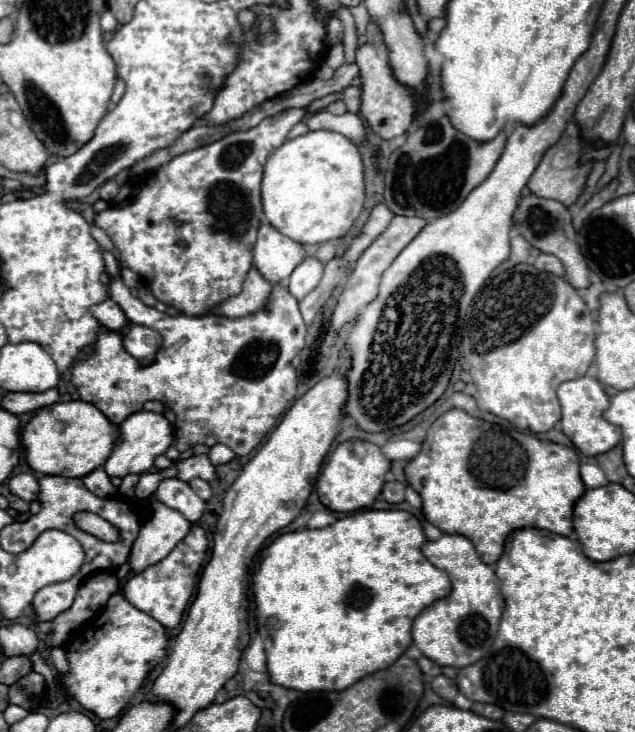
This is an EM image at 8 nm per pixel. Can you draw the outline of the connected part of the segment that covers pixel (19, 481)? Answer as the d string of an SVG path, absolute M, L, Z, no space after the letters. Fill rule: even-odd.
M30 473L14 475L8 481L8 487L10 487L10 493L18 495L20 499L24 499L28 503L38 497L38 479L36 479L36 475L30 475Z

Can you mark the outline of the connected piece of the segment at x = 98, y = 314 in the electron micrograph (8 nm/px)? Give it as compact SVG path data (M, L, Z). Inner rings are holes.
M106 299L98 305L94 305L90 311L98 319L98 323L110 331L120 331L126 325L124 311L112 299Z

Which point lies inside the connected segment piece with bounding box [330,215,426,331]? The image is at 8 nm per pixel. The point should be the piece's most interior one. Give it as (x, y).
(362, 284)

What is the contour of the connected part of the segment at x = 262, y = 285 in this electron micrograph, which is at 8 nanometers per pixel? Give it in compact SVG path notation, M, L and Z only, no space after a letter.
M252 267L252 271L248 273L248 277L244 281L240 295L226 299L212 313L220 313L226 317L244 317L244 315L256 313L264 307L270 291L272 291L272 285Z

